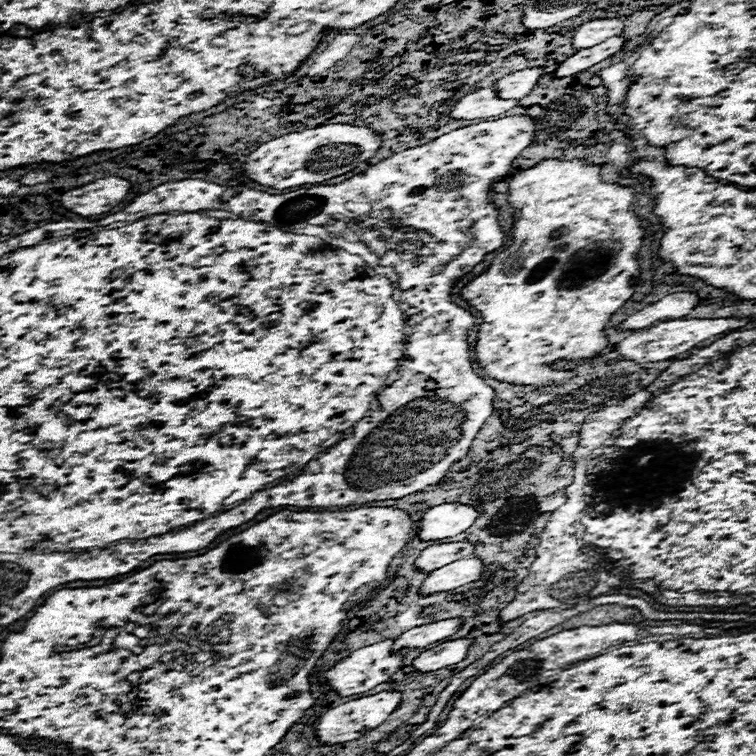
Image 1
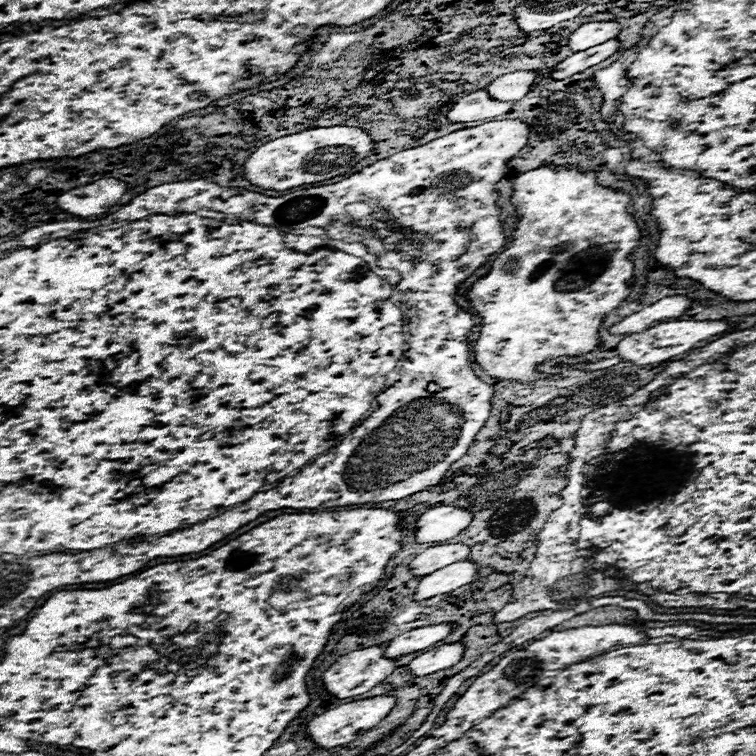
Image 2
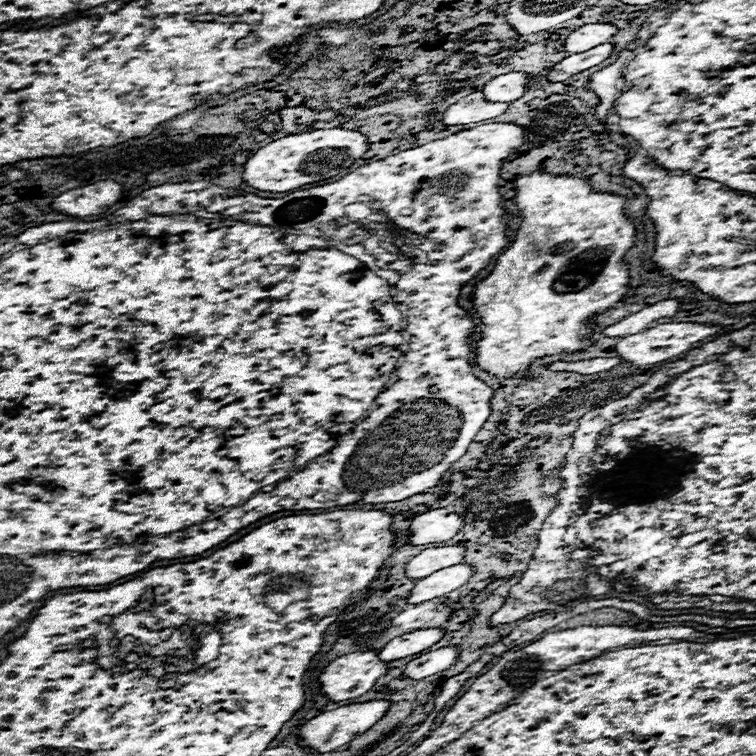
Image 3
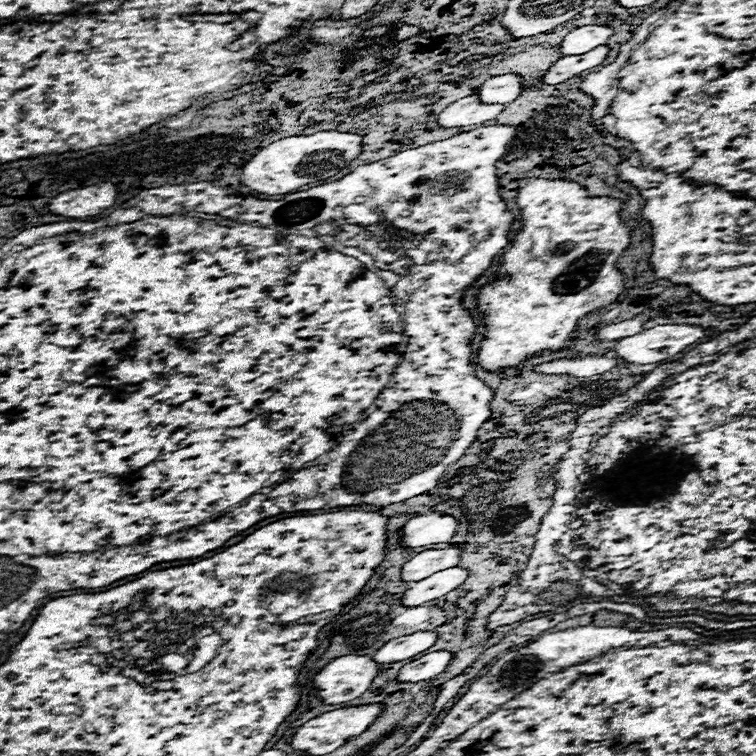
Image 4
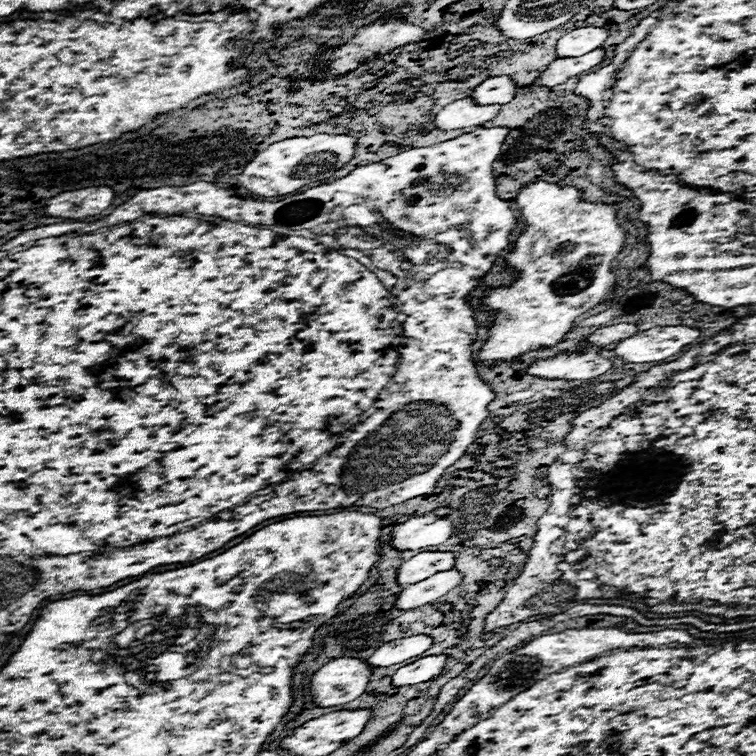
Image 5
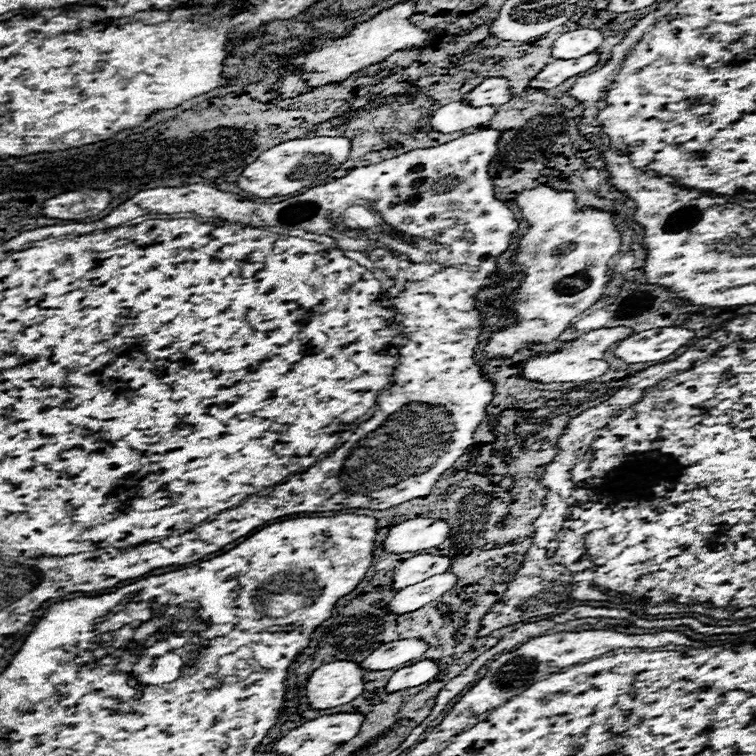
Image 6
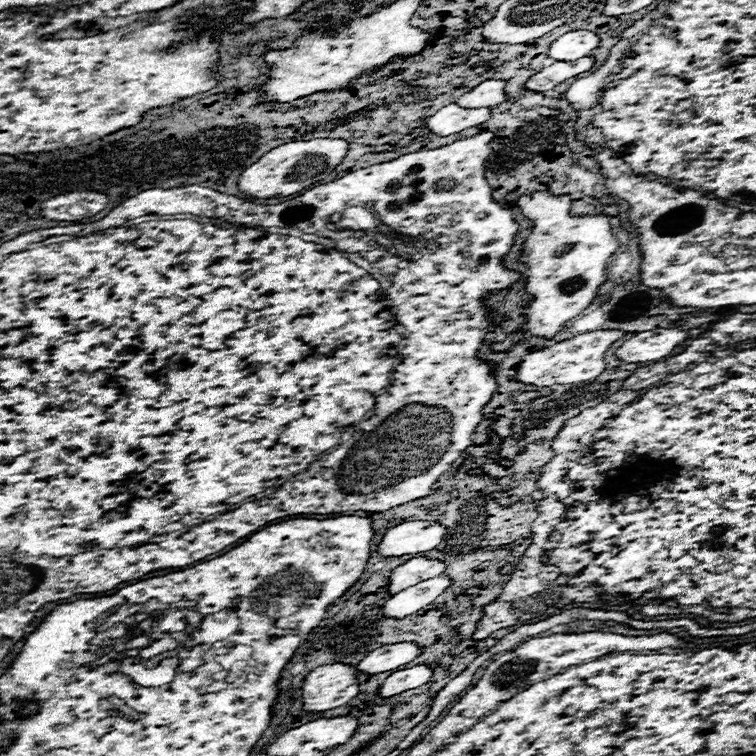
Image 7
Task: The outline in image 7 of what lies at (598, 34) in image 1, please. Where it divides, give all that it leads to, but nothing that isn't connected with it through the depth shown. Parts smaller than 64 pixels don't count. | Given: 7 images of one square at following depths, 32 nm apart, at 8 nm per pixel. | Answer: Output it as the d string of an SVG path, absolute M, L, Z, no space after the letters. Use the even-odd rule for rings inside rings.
M574 30L558 40L554 40L548 48L548 58L552 60L578 60L582 56L588 56L596 46L600 38L594 32L588 30Z

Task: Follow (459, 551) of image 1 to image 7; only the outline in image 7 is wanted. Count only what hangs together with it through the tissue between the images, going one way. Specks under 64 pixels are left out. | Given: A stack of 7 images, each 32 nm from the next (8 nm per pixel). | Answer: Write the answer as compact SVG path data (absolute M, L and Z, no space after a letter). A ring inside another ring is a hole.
M412 558L392 570L388 582L388 594L392 596L404 588L410 588L412 584L420 584L424 580L430 580L432 576L440 576L442 572L444 572L444 564L438 560Z

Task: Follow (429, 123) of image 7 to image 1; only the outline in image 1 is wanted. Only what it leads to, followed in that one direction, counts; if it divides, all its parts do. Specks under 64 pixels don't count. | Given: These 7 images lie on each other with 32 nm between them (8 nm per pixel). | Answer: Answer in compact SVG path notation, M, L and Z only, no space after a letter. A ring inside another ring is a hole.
M480 88L472 94L466 94L452 108L450 118L454 120L484 120L492 116L502 116L516 106L516 100L500 100L492 88Z

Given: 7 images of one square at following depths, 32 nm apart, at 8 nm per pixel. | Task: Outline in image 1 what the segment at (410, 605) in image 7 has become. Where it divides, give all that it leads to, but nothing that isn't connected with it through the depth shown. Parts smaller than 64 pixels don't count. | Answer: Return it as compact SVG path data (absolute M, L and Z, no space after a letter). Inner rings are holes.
M476 558L456 560L448 566L442 566L428 574L428 578L420 584L420 596L430 596L438 592L452 592L464 584L480 580L484 564Z

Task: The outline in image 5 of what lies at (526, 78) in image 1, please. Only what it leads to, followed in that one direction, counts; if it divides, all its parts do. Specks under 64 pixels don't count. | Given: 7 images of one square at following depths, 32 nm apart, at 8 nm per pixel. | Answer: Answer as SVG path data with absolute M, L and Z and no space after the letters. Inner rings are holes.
M508 76L488 78L480 86L476 86L470 94L470 98L476 100L476 104L508 104L514 96L516 86Z

